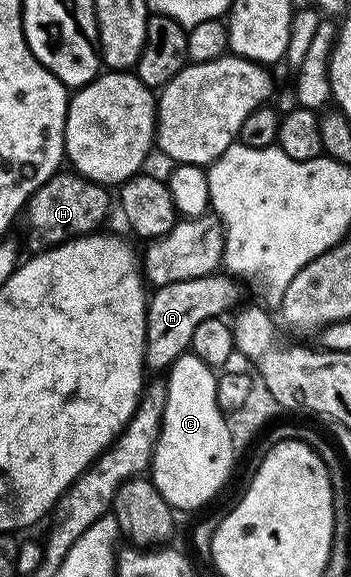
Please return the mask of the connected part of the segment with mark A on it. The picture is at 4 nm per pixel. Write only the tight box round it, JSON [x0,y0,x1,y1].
[146,273,240,372]

